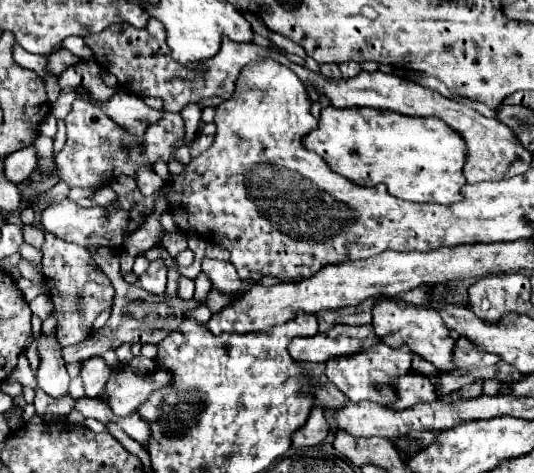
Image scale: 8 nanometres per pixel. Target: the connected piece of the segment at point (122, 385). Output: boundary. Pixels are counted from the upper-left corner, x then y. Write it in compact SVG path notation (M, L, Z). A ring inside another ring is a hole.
M117 366L111 370L111 378L105 384L105 398L113 414L129 416L135 412L151 394L151 390L163 388L171 376L157 370L147 376L137 376L129 366Z

